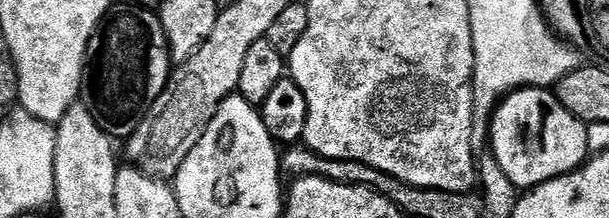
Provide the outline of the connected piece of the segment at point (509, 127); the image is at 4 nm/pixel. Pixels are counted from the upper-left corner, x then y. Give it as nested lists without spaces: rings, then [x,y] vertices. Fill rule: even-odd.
[[[524,87],[505,96],[491,115],[490,151],[494,154],[501,169],[512,181],[512,184],[517,186],[520,191],[526,192],[532,186],[540,186],[543,182],[573,172],[588,161],[587,127],[586,123],[577,120],[560,104],[560,100],[556,97],[554,91],[546,87]],[[519,118],[563,118],[564,124],[571,126],[571,130],[554,130],[551,126],[515,126],[518,124]]]

